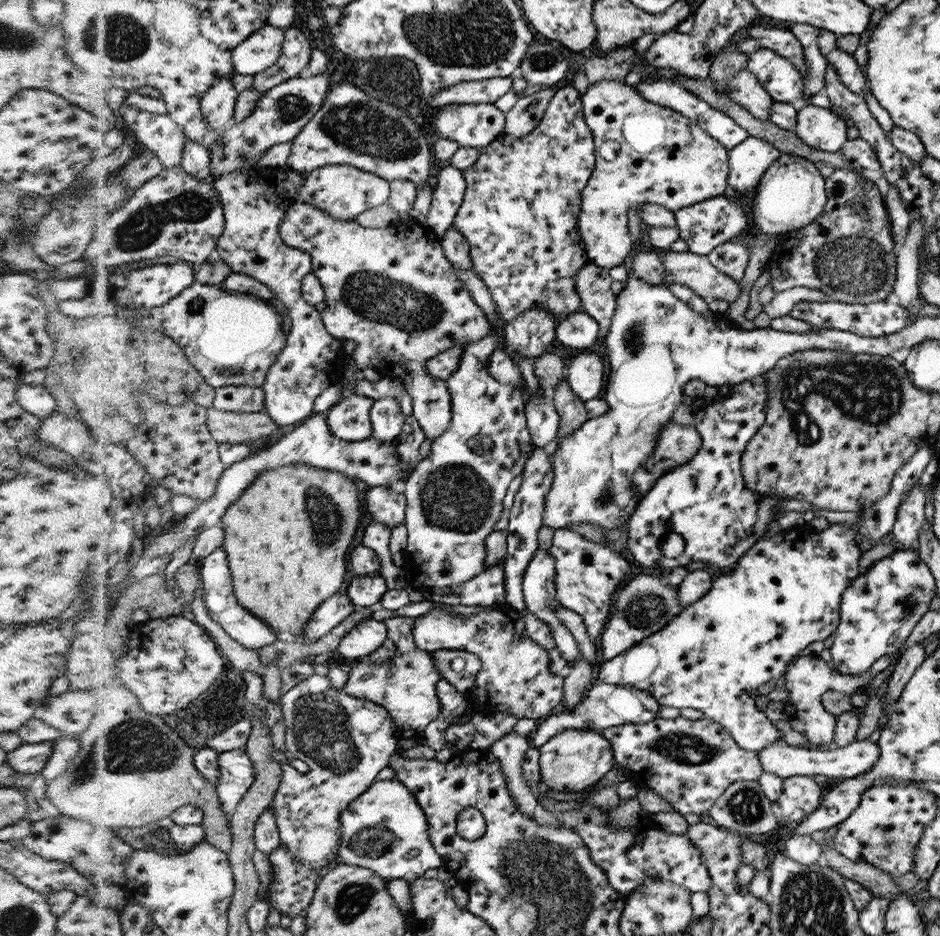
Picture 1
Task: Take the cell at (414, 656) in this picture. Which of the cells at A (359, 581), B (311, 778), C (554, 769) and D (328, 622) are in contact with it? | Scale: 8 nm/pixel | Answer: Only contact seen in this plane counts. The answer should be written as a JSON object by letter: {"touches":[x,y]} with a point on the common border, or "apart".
{"A":"apart","B":{"touches":[375,702]},"C":"apart","D":"apart"}

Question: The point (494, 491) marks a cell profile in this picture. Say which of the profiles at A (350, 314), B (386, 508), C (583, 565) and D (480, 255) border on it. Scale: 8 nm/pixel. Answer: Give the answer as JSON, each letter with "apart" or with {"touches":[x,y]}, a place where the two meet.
{"A":{"touches":[450,410]},"B":{"touches":[406,504]},"C":"apart","D":{"touches":[500,316]}}

